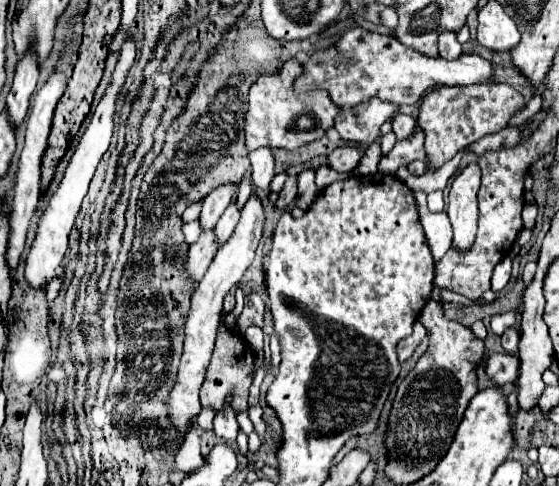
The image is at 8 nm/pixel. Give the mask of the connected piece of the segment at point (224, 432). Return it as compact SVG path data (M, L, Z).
M233 390L227 394L225 398L225 406L219 408L219 412L215 414L215 420L213 420L213 430L219 438L225 438L225 442L235 442L237 438L237 430L239 430L239 424L235 420L235 412L231 408L231 400L233 400Z

